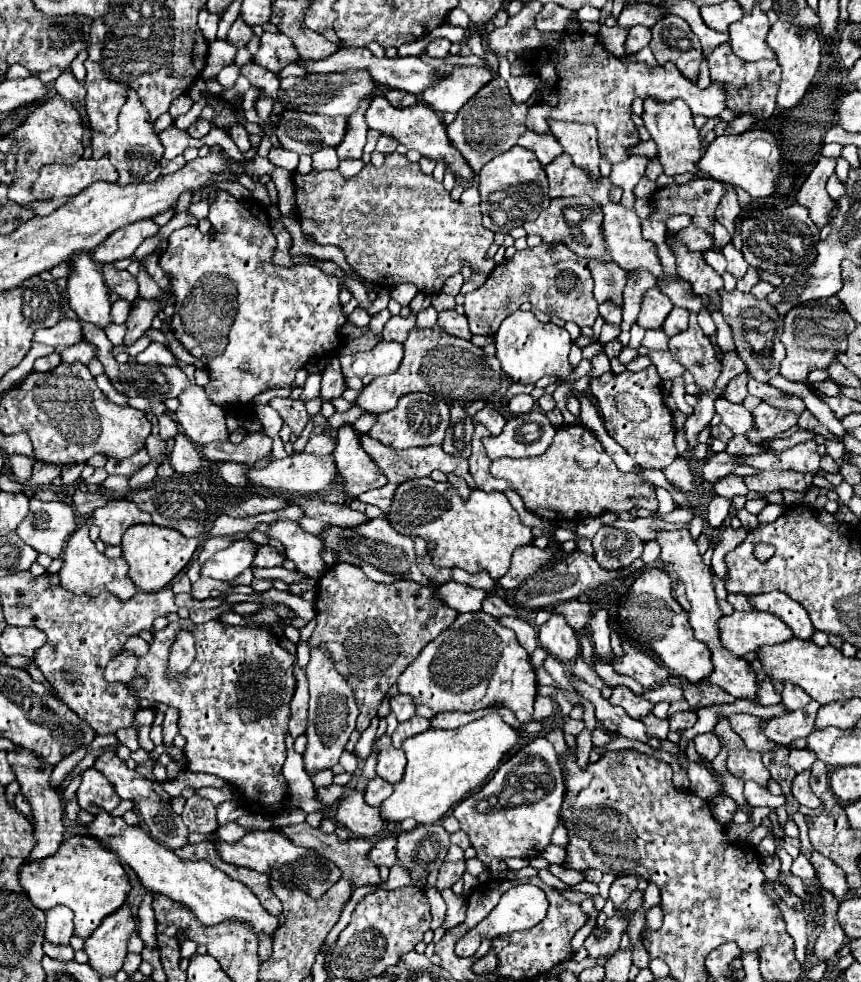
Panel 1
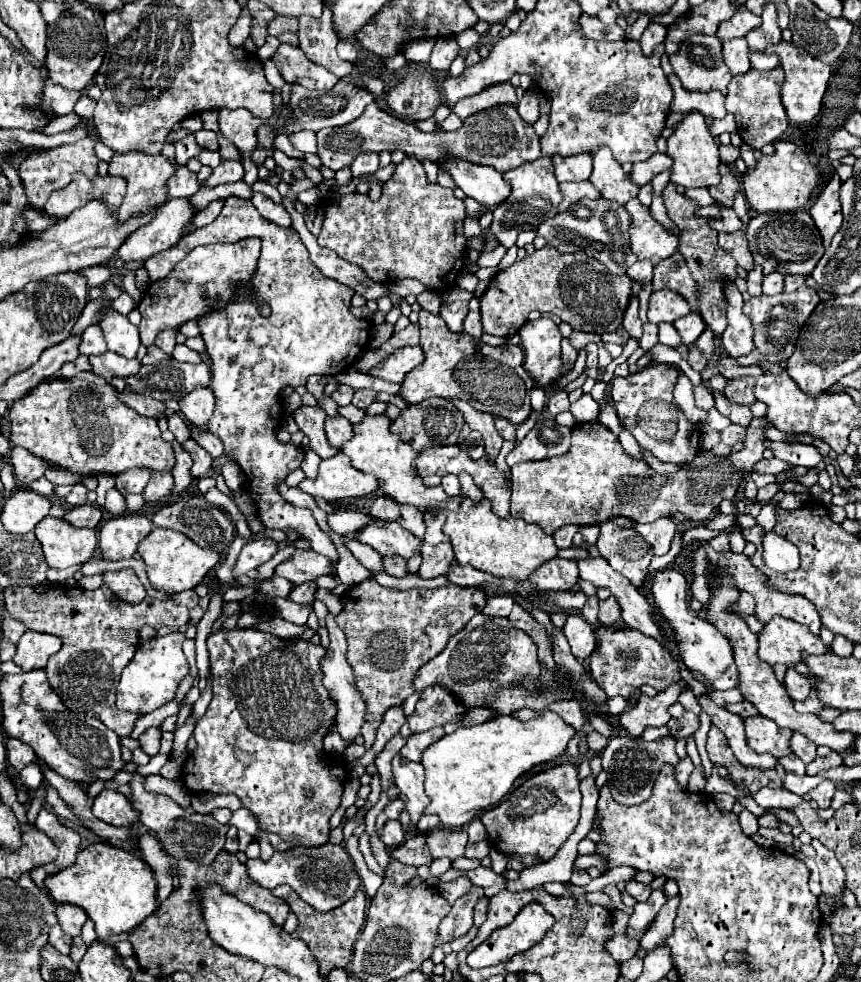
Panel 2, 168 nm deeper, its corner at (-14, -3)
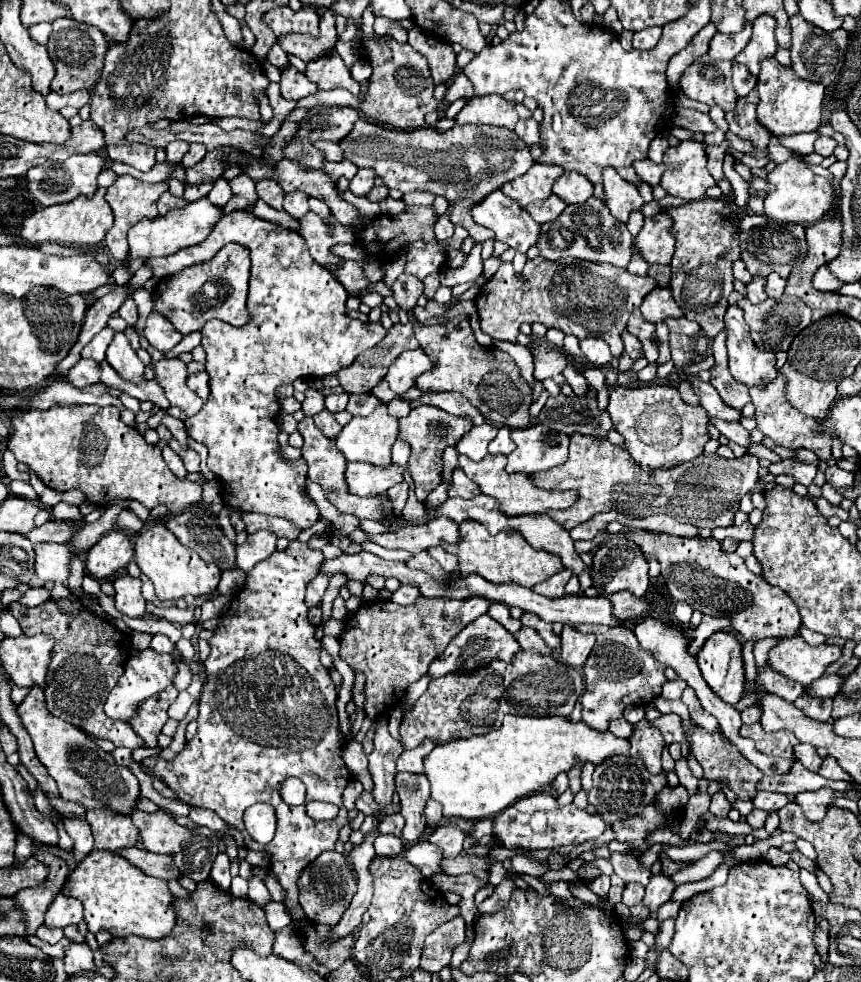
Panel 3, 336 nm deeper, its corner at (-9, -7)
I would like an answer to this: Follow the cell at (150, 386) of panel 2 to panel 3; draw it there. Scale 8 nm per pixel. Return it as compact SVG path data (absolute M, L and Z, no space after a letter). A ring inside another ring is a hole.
M206 372L190 374L190 376L188 376L188 386L190 386L202 400L206 400L206 398L210 396L210 386L208 386L208 374L206 374Z

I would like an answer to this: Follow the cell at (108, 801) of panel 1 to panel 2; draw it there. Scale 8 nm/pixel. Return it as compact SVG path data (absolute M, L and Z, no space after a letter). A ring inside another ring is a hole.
M103 790L93 802L93 814L113 826L129 826L139 818L139 812L131 808L131 802L115 790Z

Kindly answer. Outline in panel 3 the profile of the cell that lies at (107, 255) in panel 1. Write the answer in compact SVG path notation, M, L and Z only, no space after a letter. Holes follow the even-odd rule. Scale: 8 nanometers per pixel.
M200 198L198 202L186 204L180 210L170 212L168 216L158 216L156 220L142 220L128 232L128 244L130 244L130 258L152 258L152 256L170 256L182 248L200 244L208 238L216 222L222 218L222 208L208 202L208 198Z

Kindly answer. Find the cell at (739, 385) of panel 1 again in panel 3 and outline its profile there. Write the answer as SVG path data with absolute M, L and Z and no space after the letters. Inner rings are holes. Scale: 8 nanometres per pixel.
M720 332L718 336L714 336L712 340L712 356L714 356L714 366L710 370L712 378L710 384L718 390L720 398L736 408L742 410L746 404L751 402L749 388L736 382L730 372L728 372L728 356L726 356L726 332Z

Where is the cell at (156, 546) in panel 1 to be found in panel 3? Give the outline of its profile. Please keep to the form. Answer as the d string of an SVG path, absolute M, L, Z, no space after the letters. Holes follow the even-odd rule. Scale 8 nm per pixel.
M156 524L150 530L144 530L136 540L136 564L140 570L152 580L156 594L160 600L176 600L184 596L202 596L216 590L220 582L220 570L214 564L204 562L194 550L182 546L174 534L164 528L164 524Z

